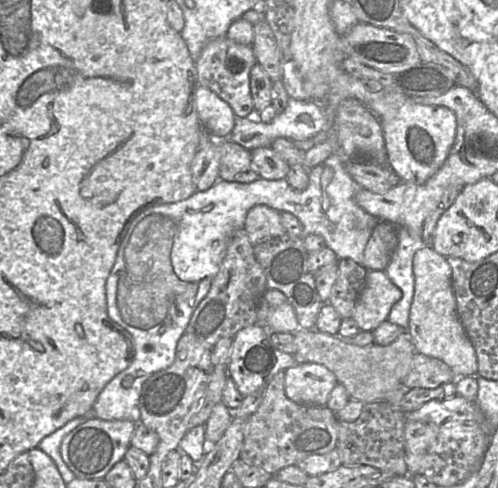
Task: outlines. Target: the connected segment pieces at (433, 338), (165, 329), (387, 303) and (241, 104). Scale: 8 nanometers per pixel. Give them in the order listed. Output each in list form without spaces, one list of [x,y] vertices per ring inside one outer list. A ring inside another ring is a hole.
[[[427,245],[417,250],[413,257],[413,274],[414,294],[406,331],[417,351],[445,362],[456,377],[476,376],[477,355],[457,314],[448,258]]]
[[[333,154],[329,156],[326,160],[323,161],[322,164],[312,167],[308,171],[309,183],[306,189],[299,191],[293,189],[286,179],[277,179],[277,180],[266,180],[263,178],[259,178],[254,182],[249,183],[238,183],[238,182],[226,182],[223,180],[218,180],[213,186],[208,188],[207,190],[197,192],[191,197],[175,202],[175,203],[167,203],[160,204],[157,206],[153,206],[146,211],[134,216],[130,223],[129,228],[125,236],[123,237],[115,264],[111,270],[109,277],[106,282],[106,299],[107,299],[107,313],[108,316],[115,323],[124,328],[132,338],[133,344],[133,356],[130,365],[121,373],[116,375],[111,381],[107,383],[107,385],[103,388],[100,394],[97,397],[96,402],[93,405],[93,413],[97,419],[102,420],[130,420],[134,423],[140,423],[140,410],[139,410],[139,402],[140,396],[142,392],[142,387],[145,382],[155,374],[156,372],[163,370],[169,367],[175,360],[176,355],[176,347],[181,336],[186,333],[186,328],[190,322],[190,319],[193,315],[194,310],[197,305],[206,297],[211,287],[212,279],[217,275],[220,270],[223,258],[225,256],[227,247],[234,237],[234,235],[244,228],[245,220],[248,211],[256,205],[266,205],[270,208],[273,208],[279,212],[288,212],[293,214],[298,218],[298,220],[302,224],[302,237],[306,237],[310,234],[316,234],[322,236],[325,240],[325,247],[330,248],[336,254],[337,259],[350,258],[361,266],[364,266],[364,249],[369,240],[371,232],[373,228],[378,224],[380,219],[375,217],[366,211],[364,211],[354,200],[355,195],[362,189],[361,186],[357,184],[357,182],[347,173],[345,166],[343,164],[343,159],[339,154]],[[327,170],[332,171],[332,178],[329,181],[326,187],[321,187],[321,173],[325,173]],[[323,194],[326,194],[326,199],[328,200],[330,206],[328,209],[324,209],[321,205]]]
[[[369,270],[352,319],[360,331],[373,331],[387,321],[391,308],[401,297],[402,291],[391,282],[384,270]]]
[[[226,36],[209,41],[195,61],[198,84],[207,87],[233,110],[238,118],[254,117],[255,112],[250,90],[250,72],[257,63],[251,45],[236,43]]]

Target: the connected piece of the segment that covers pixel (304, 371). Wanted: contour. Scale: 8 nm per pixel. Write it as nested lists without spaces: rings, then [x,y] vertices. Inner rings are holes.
[[[304,363],[289,367],[284,371],[286,396],[302,405],[325,406],[331,391],[338,384],[337,378],[327,367],[318,363]]]

